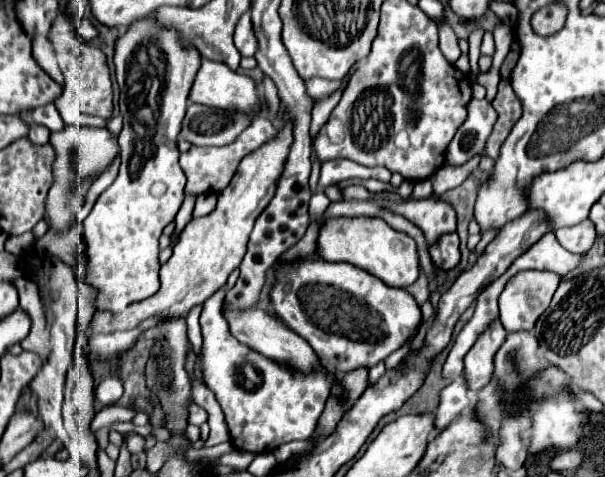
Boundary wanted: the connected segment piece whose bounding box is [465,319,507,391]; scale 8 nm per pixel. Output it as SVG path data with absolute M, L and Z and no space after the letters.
M495 319L475 341L471 351L465 357L465 375L469 381L471 391L483 389L491 379L491 367L495 351L501 347L503 339L507 337L505 327L499 319Z

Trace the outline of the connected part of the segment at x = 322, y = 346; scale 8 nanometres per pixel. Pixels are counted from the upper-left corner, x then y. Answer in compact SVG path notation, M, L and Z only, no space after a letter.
M297 259L277 261L273 269L275 285L269 291L273 311L287 327L307 339L327 371L345 373L355 367L373 367L417 333L421 309L413 295L387 287L379 277L351 263Z

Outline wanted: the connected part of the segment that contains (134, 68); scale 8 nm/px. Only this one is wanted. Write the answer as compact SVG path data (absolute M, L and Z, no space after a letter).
M139 19L135 23L131 23L127 27L127 31L117 39L117 45L115 45L115 73L117 73L117 83L119 83L119 89L121 89L121 97L119 97L119 107L121 107L121 115L123 115L123 129L119 133L119 147L121 147L121 167L119 167L119 175L117 179L99 195L97 203L93 205L89 217L83 221L83 229L81 229L81 237L85 241L85 261L87 261L87 273L85 275L79 275L77 279L81 283L87 283L89 287L95 289L95 299L93 299L93 307L95 311L107 307L107 309L119 309L123 305L129 305L129 303L135 303L135 301L141 301L141 299L147 299L151 297L157 289L159 289L159 261L157 261L157 255L159 255L159 237L165 229L165 225L169 225L181 203L183 203L183 197L185 197L185 175L179 167L179 149L177 149L177 137L179 137L179 131L181 131L181 121L185 117L185 109L187 109L187 95L189 95L189 89L191 89L191 79L195 75L195 71L199 69L199 61L201 61L201 55L195 51L195 49L183 49L181 43L179 43L179 37L175 35L175 31L167 31L165 27L161 27L159 23L155 23L153 19Z

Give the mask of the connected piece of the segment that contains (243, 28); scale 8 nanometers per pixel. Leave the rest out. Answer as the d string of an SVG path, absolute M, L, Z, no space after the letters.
M243 13L237 21L235 27L235 47L239 49L239 53L243 57L253 57L255 55L255 47L257 47L257 39L251 31L251 15Z

